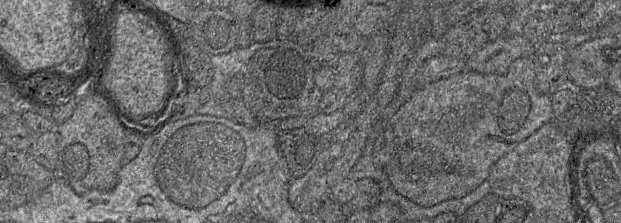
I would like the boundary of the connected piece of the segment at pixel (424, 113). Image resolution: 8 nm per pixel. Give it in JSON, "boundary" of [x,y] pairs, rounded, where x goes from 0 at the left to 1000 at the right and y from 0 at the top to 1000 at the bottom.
{"boundary":[[[855,256],[831,265],[812,332],[749,314],[673,390],[625,529],[617,570],[617,623],[636,650],[638,686],[618,744],[618,767],[634,848],[673,919],[696,924],[720,892],[739,888],[784,807],[791,744],[802,713],[887,538],[887,426],[863,399]]]}

